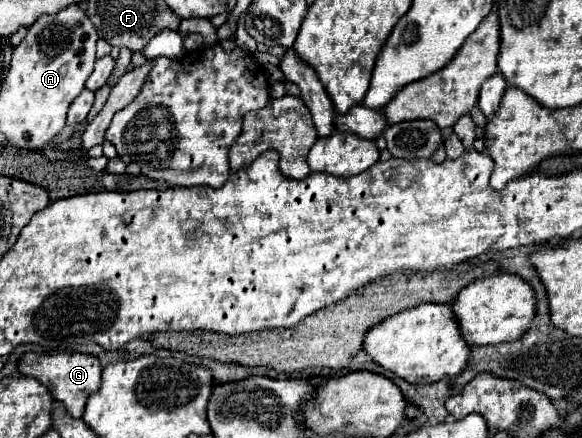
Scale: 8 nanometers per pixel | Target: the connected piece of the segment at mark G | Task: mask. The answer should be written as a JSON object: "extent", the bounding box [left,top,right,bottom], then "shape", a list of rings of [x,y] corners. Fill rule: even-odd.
{"extent":[19,353,101,417],"shape":[[[25,353],[19,359],[19,373],[27,377],[39,379],[51,393],[51,397],[65,405],[71,417],[81,417],[85,409],[87,397],[99,389],[101,385],[101,365],[99,359],[93,355],[83,353],[53,353],[53,355],[39,355],[39,353]]]}

